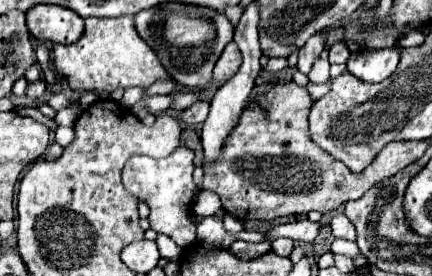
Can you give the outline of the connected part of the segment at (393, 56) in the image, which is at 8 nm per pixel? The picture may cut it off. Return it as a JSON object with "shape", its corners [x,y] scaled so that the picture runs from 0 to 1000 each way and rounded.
{"shape":[[[852,178],[810,199],[801,243],[815,272],[843,286],[843,293],[889,293],[917,257],[926,192],[921,178]]]}

